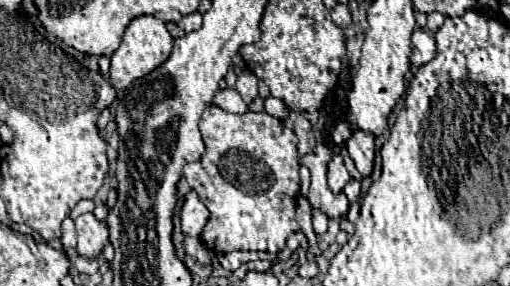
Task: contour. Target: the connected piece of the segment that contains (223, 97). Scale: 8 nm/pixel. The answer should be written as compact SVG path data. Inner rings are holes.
M231 88L219 90L215 94L215 98L213 98L213 104L217 104L225 112L235 112L235 114L245 114L249 110L249 106L239 96L239 92L237 90L231 90Z

